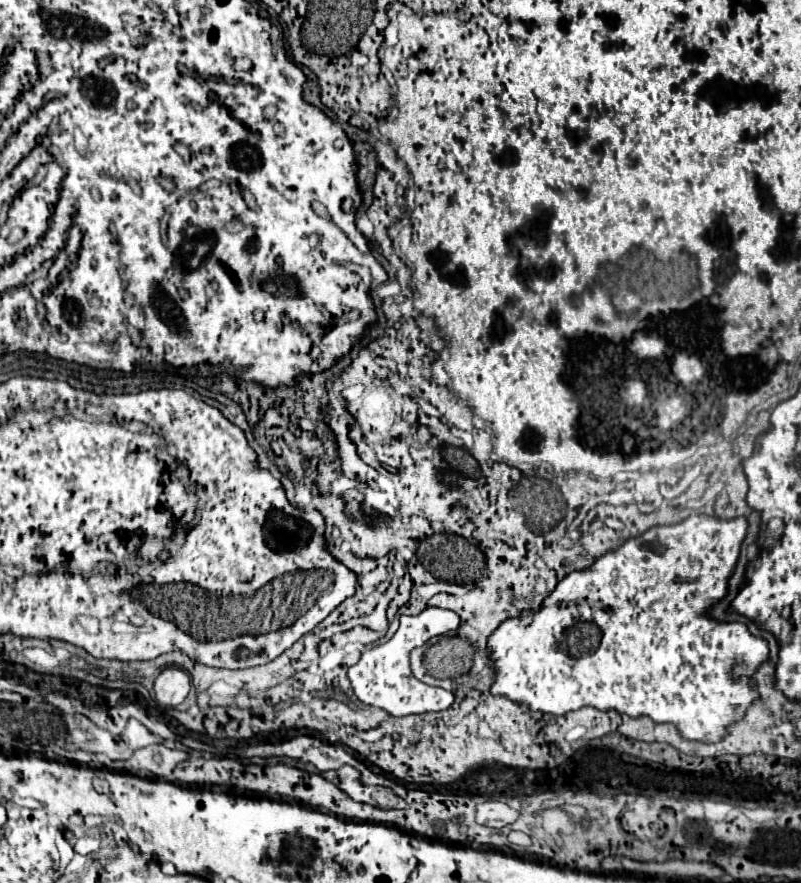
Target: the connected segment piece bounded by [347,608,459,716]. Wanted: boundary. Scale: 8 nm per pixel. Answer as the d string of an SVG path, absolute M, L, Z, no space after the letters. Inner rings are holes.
M427 608L419 616L401 616L399 618L399 630L391 640L385 644L379 644L375 648L363 650L359 662L349 668L347 678L353 686L355 696L369 706L381 708L391 716L409 716L409 714L423 714L423 712L437 712L437 710L447 710L455 694L443 688L427 686L419 682L411 670L409 670L409 654L413 648L423 646L429 638L447 634L459 626L459 616L451 610L443 608Z

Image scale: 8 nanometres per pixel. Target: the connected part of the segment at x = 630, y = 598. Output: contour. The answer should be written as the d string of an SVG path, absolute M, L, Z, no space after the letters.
M693 514L677 524L653 526L651 530L625 540L619 548L605 552L591 566L569 572L563 580L557 582L555 590L543 600L543 604L537 610L523 610L519 616L503 620L497 626L497 630L489 636L487 650L495 668L495 682L491 684L491 694L505 696L515 704L525 704L531 710L549 712L549 714L567 714L583 706L593 706L597 710L617 710L619 714L627 714L631 718L647 716L655 724L673 724L685 740L697 740L707 744L721 742L727 734L727 728L733 722L739 722L745 716L745 712L751 708L751 704L759 700L757 684L751 682L751 676L759 670L763 662L769 660L769 652L751 652L749 644L753 644L751 640L755 636L749 632L749 628L743 622L717 622L715 618L709 616L709 610L727 596L729 578L733 576L735 564L739 560L739 550L747 536L747 528L749 522L745 516L721 520L715 516Z

